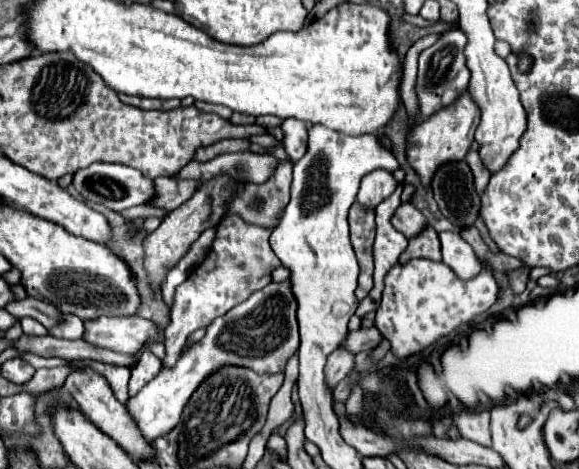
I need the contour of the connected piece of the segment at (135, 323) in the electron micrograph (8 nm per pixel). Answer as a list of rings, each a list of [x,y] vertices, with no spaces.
[[[98,317],[94,321],[84,321],[84,329],[84,341],[128,355],[134,355],[146,343],[164,341],[156,325],[140,317]]]

